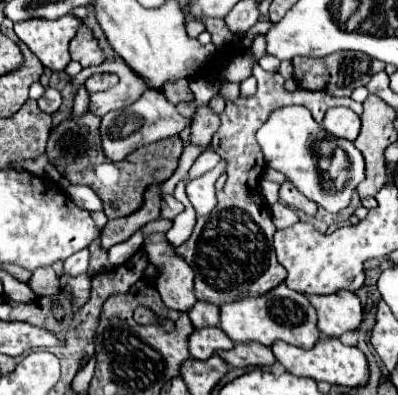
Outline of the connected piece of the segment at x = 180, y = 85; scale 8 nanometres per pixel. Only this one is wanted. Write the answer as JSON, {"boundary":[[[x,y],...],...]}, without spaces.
{"boundary":[[[178,78],[178,82],[166,82],[164,94],[168,96],[168,100],[172,104],[178,104],[182,100],[192,100],[192,92],[188,88],[188,80],[186,78]]]}

